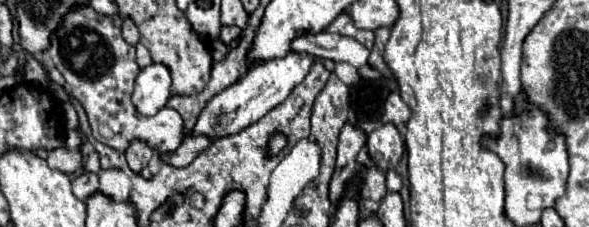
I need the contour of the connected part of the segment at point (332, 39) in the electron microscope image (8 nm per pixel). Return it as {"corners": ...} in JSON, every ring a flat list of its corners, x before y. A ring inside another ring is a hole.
{"corners":[[331,32,303,34,295,40,291,40,291,50,307,52,321,60,329,58,329,60,349,62,355,68,367,66,367,58,369,58,369,50,363,44,359,44,353,38,347,38,341,34,331,34]]}

